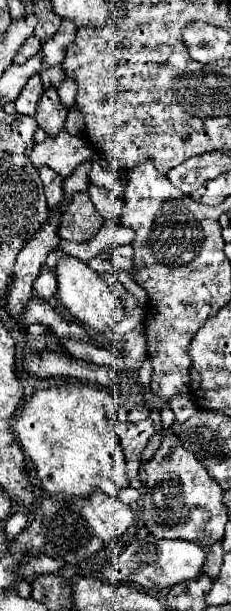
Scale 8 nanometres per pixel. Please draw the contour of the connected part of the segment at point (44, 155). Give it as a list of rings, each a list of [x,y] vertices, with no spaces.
[[[61,131],[61,135],[55,135],[53,139],[45,139],[41,143],[35,143],[29,159],[35,167],[47,165],[55,169],[61,177],[67,177],[73,173],[73,169],[91,157],[91,149],[85,143],[85,139],[69,135],[69,131]]]

